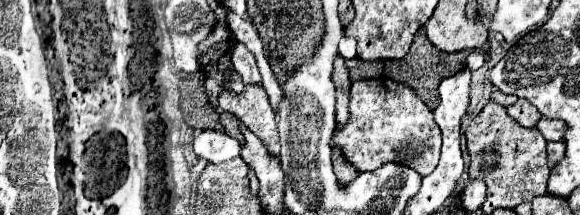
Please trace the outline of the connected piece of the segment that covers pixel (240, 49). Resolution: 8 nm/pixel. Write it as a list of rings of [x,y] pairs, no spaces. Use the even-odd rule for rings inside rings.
[[[236,42],[234,52],[232,52],[232,64],[238,70],[238,74],[242,76],[244,84],[260,84],[260,72],[256,66],[254,56],[246,50],[244,44]]]

